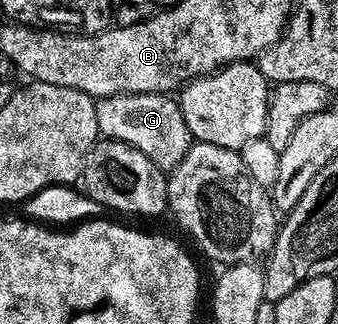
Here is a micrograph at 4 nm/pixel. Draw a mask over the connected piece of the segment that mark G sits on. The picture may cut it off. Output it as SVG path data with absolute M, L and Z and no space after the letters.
M115 94L95 99L98 128L105 139L136 146L158 169L175 170L194 141L186 120L182 120L180 103L167 94Z

